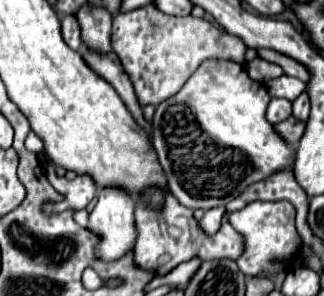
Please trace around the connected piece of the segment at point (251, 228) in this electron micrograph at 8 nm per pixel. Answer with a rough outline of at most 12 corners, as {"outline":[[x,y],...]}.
{"outline":[[253,201],[229,215],[243,237],[239,269],[287,271],[301,249],[289,201]]}

